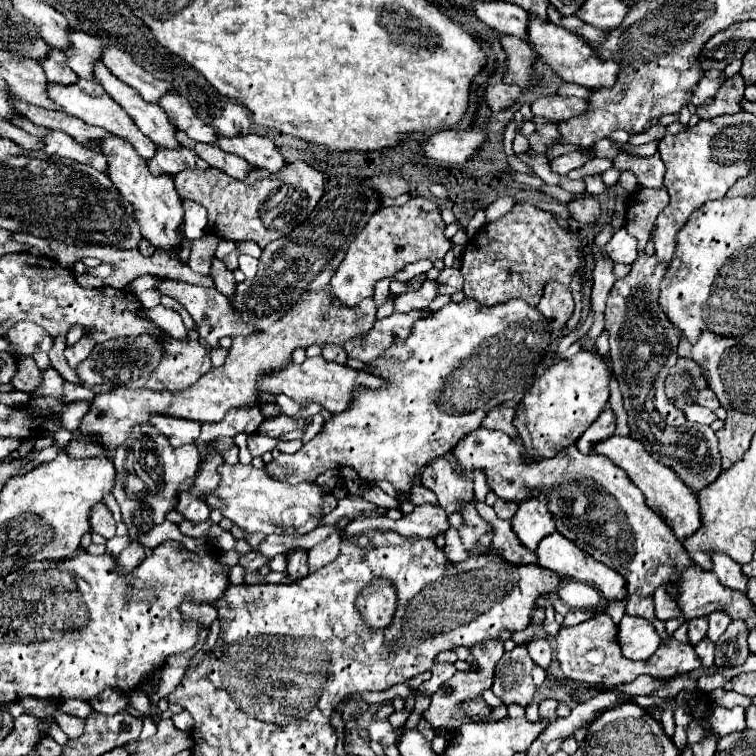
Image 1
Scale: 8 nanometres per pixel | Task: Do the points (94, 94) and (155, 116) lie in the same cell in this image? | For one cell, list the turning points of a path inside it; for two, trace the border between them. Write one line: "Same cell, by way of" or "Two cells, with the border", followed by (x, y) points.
Two cells, with the border (96, 82), (99, 82), (105, 88), (105, 91), (129, 114), (129, 117), (133, 119), (137, 127), (151, 141), (154, 141), (158, 147)

